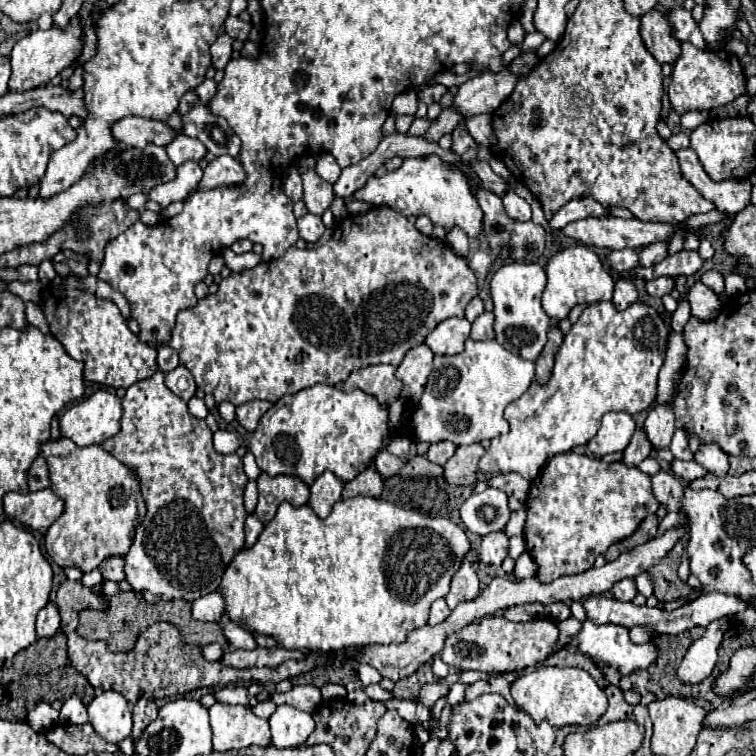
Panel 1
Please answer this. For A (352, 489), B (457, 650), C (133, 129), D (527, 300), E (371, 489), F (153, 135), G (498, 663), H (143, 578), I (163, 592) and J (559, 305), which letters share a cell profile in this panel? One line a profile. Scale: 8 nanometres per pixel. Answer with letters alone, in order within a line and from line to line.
A E
B G
C F
D
H I
J

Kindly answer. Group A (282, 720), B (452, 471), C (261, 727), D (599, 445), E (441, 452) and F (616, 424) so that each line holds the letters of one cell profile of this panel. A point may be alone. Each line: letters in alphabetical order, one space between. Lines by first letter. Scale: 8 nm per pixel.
A
B
C
D F
E

